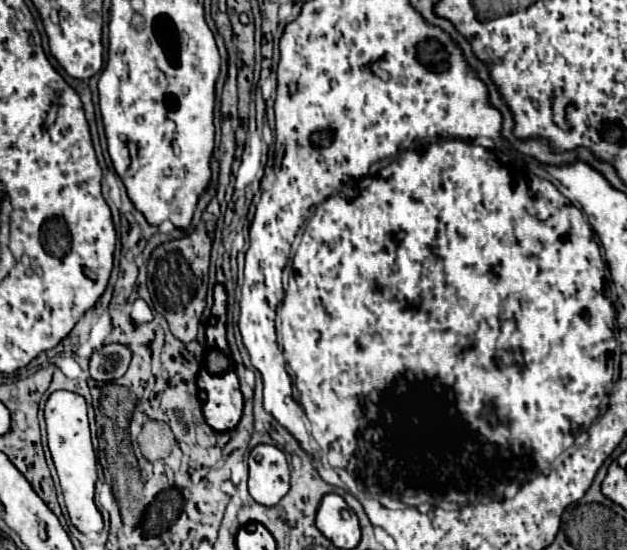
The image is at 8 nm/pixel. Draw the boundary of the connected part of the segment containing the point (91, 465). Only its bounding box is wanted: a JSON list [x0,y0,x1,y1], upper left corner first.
[45,391,103,533]

